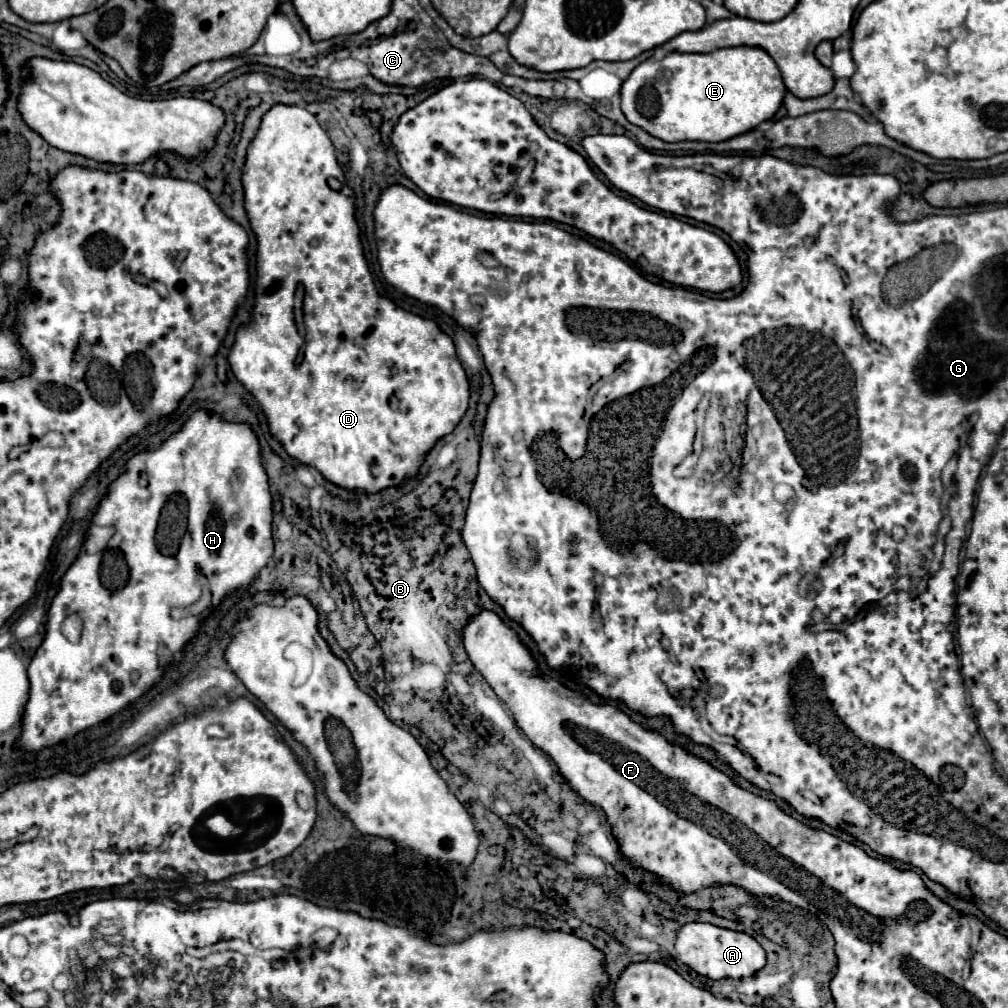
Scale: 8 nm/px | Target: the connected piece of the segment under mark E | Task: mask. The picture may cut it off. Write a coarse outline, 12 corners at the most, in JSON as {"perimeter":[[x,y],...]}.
{"perimeter":[[760,47],[668,53],[622,85],[662,141],[726,141],[786,85]]}

